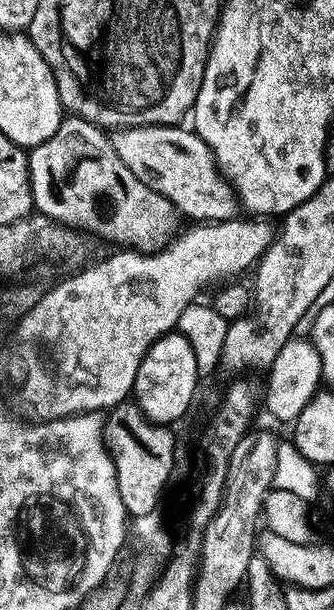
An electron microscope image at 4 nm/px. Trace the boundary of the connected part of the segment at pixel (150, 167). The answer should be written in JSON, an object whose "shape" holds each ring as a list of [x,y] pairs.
{"shape":[[[180,124],[174,126],[125,126],[123,129],[117,129],[111,135],[111,139],[119,159],[130,168],[130,171],[134,172],[134,176],[142,184],[164,196],[176,210],[180,209],[186,217],[196,218],[192,220],[200,224],[223,224],[233,221],[237,217],[236,206],[238,210],[236,187],[232,185],[231,181],[222,177],[222,171],[216,165],[212,149],[191,129],[183,130],[184,128]]]}

